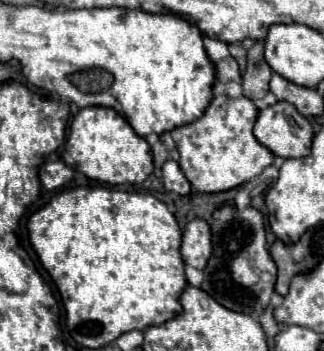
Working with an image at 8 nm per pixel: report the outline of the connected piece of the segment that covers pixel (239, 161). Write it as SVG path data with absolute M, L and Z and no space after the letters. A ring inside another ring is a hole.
M221 94L211 100L201 118L171 130L181 156L179 166L193 188L199 192L225 192L257 178L267 166L271 166L275 156L253 136L257 114L259 110L249 98L229 98Z

